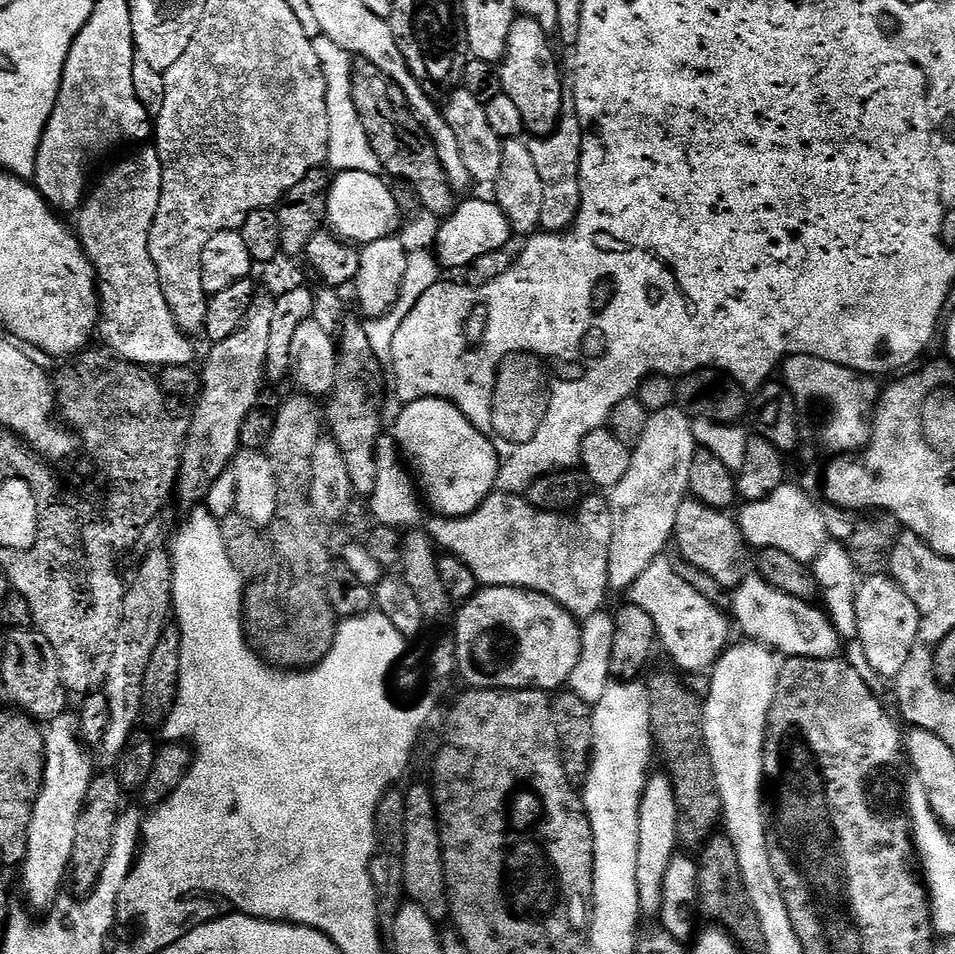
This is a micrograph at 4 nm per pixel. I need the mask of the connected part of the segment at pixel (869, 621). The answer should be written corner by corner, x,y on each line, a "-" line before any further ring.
891,575
870,576
859,581
856,590
856,613
858,634
856,639
863,643
868,659
867,667
880,676
895,678
906,666
920,633
918,606
892,579

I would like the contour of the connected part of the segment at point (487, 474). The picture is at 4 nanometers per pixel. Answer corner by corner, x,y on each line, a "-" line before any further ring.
431,396
425,400
410,400
403,405
400,417
396,420
394,437
406,457
407,463
416,467
419,487
425,501
436,507
441,516
469,516
488,496
491,496
498,484
500,475
500,457
491,439
485,436
461,408
456,407
451,400
441,400
439,396

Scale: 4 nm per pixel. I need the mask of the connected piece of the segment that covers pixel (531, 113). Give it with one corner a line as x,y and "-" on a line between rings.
517,15
510,28
506,54
499,65
500,86
503,95
512,99
522,113
525,129
533,137
548,136
558,126
560,115
566,110
564,104
564,76
552,49
553,37
529,16

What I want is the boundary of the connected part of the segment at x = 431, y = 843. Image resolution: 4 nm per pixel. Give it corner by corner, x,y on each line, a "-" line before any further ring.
427,783
424,784
412,784
404,792
406,802
404,886
407,895
413,901
419,902
428,911
432,920
443,922
450,916
444,869
444,838
440,829
440,814
437,811
433,789

